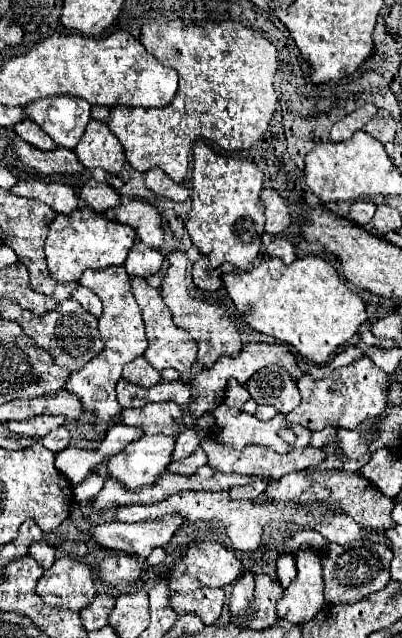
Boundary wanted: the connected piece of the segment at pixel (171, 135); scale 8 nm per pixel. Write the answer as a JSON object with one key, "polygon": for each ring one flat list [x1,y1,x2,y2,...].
{"polygon":[[179,21,147,23,141,31,141,43,163,65,173,67,179,73,179,91,173,103,163,109,135,109,125,105,111,109,107,127,121,141,127,161,135,171,145,173,153,167,159,167,175,183,181,183,187,177,189,151,197,139,215,141,225,151,241,151,249,149,265,135,277,103,277,95,273,91,273,75,277,71,277,49,259,33,247,29,237,21,207,21,207,29,197,23,189,23,187,27,183,27,183,23]]}

